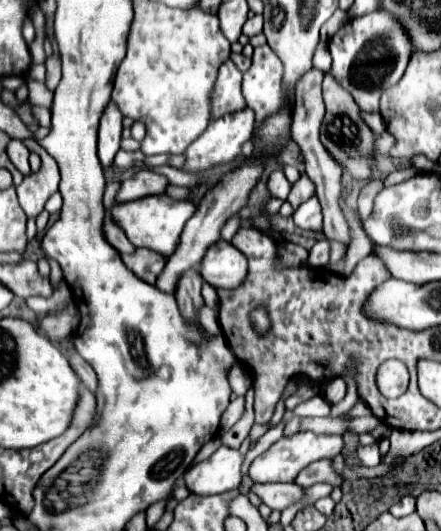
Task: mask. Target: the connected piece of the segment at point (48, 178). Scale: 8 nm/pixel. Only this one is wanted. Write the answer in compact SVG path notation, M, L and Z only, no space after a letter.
M24 141L24 143L28 149L34 149L40 155L42 167L38 173L26 175L24 181L16 187L16 193L24 213L28 217L36 217L44 209L44 203L48 201L48 197L58 191L60 173L58 173L56 161L44 149L40 149L36 141Z

